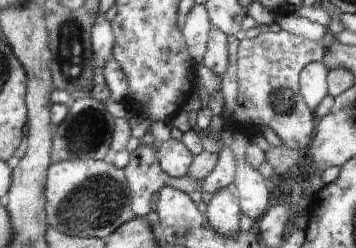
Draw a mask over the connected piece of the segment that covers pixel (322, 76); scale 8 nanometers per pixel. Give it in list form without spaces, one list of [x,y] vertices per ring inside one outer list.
[[[314,61],[306,64],[299,74],[300,94],[306,106],[314,112],[316,106],[324,100],[327,94],[328,69],[323,61]]]

